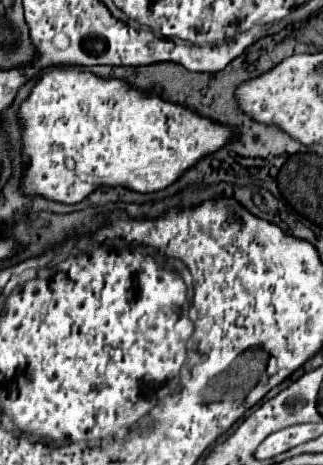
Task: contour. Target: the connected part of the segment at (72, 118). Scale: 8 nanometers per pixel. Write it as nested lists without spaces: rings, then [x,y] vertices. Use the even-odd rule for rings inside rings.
[[[57,68],[55,72],[43,74],[31,96],[23,102],[19,116],[23,124],[23,150],[29,156],[29,170],[21,182],[23,190],[67,204],[81,202],[103,184],[127,186],[135,192],[163,190],[201,160],[201,156],[215,152],[231,140],[227,126],[193,116],[187,108],[177,108],[161,100],[161,96],[141,96],[141,92],[133,92],[133,88],[121,80],[103,80],[90,71],[78,69]]]

